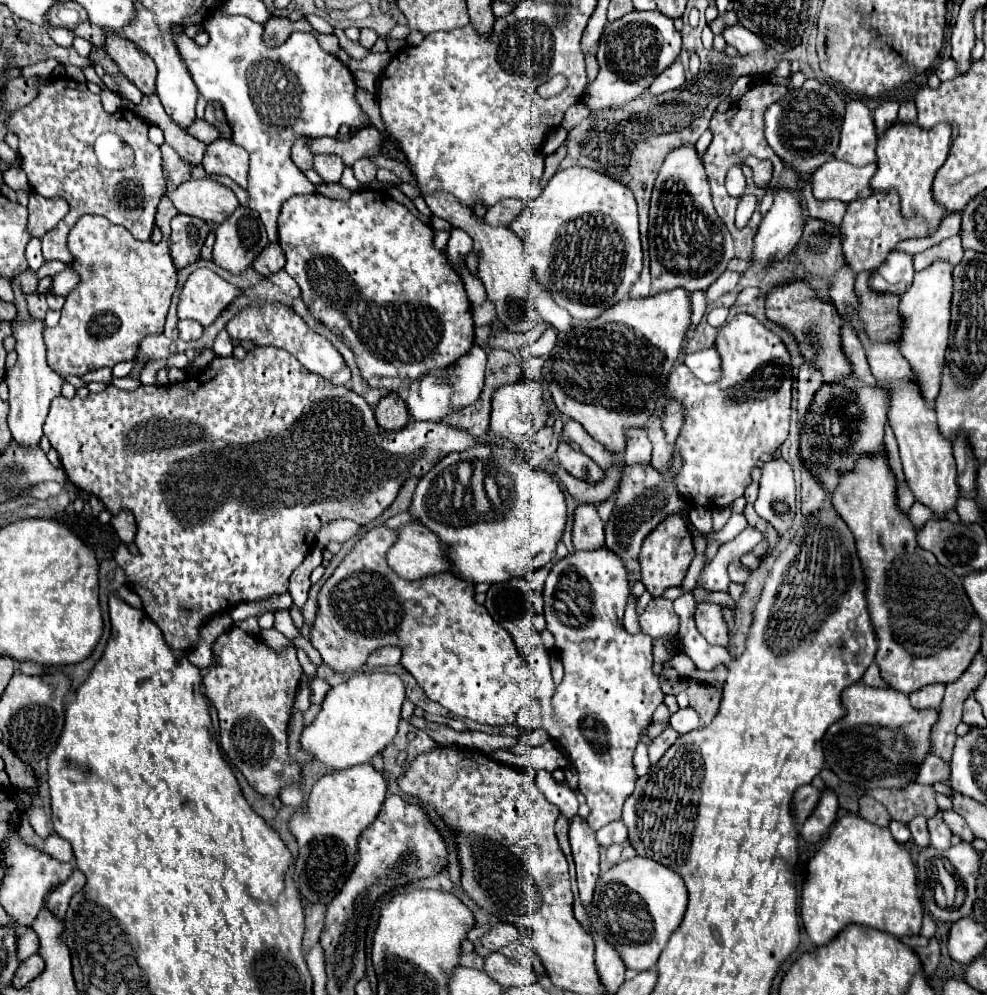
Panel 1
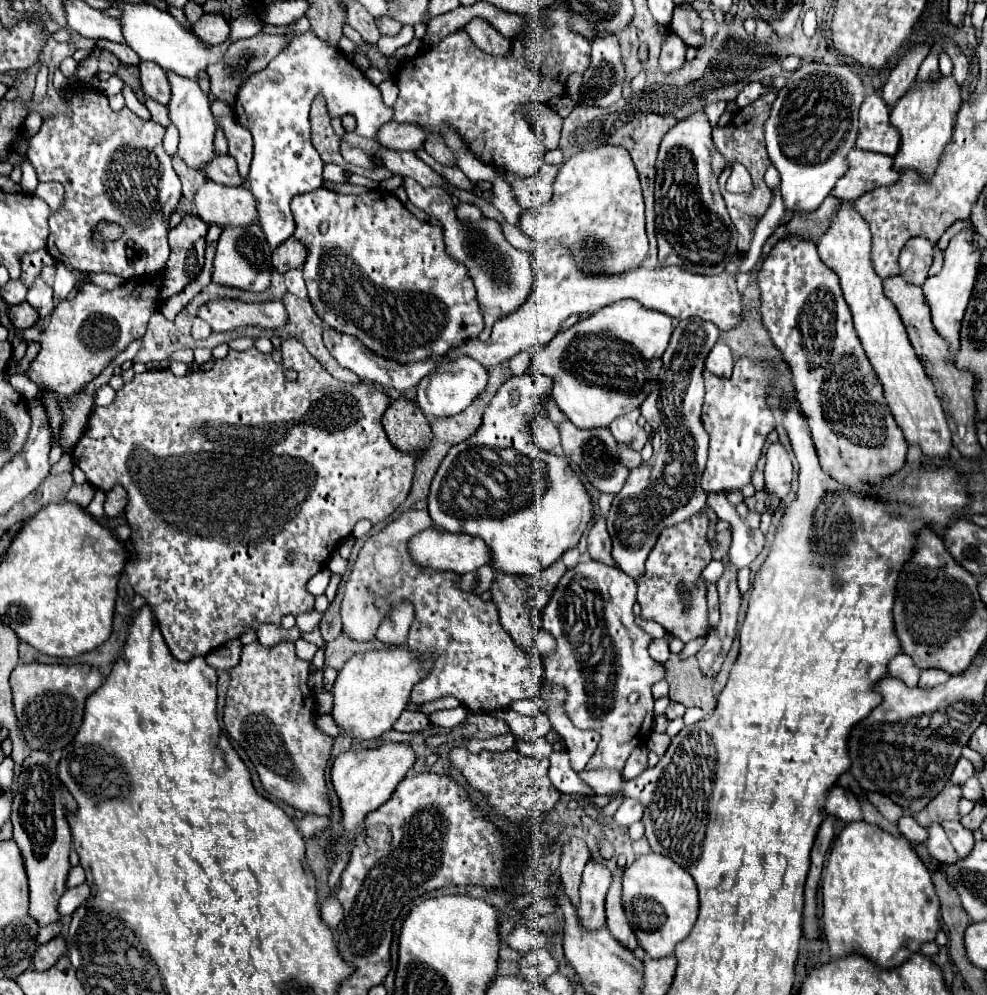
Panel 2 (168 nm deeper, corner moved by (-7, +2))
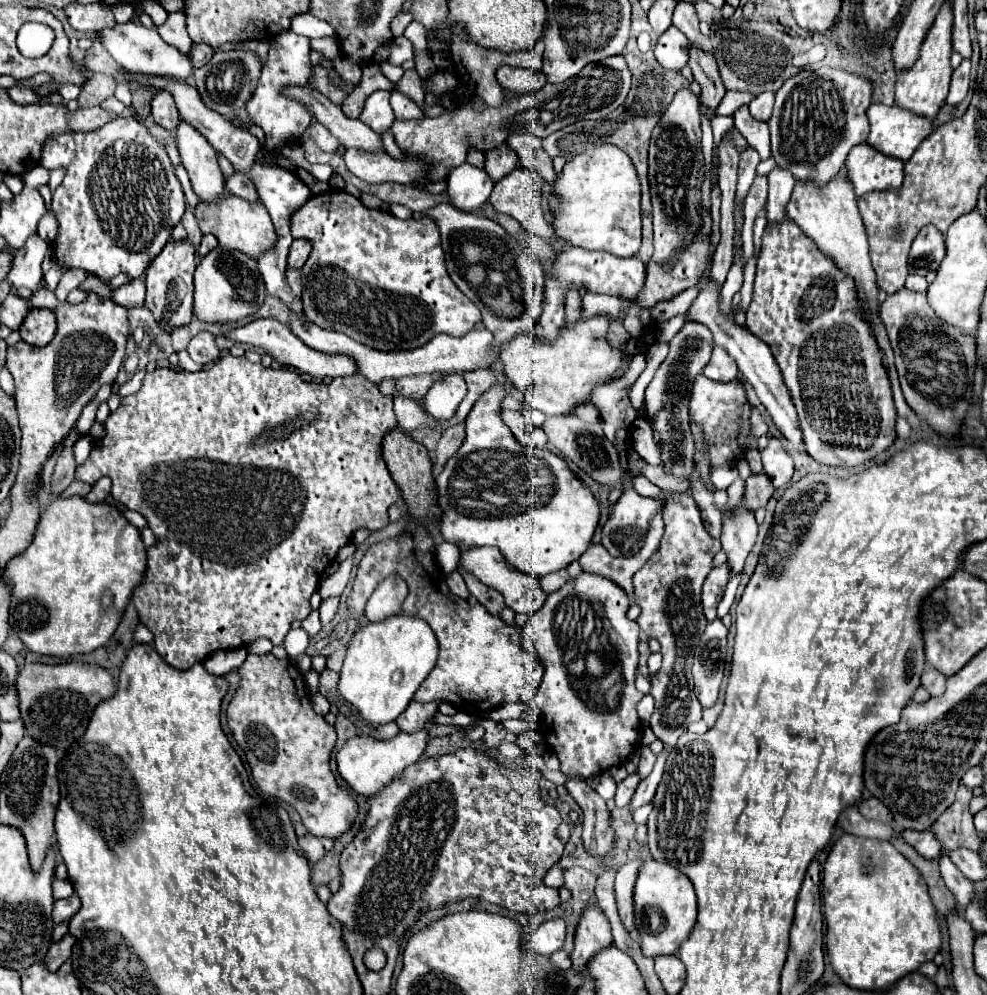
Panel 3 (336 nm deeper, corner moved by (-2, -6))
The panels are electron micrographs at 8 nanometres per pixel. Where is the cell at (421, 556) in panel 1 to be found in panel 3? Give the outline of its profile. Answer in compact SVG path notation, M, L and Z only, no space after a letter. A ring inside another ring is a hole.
M475 546L475 548L465 548L465 550L461 550L459 568L467 570L469 574L473 574L473 576L475 576L477 580L481 580L483 584L499 590L499 592L505 596L505 604L507 604L515 614L521 612L521 614L531 616L531 614L535 614L535 612L543 606L543 602L545 602L545 598L547 598L547 594L545 594L545 592L541 590L541 586L539 586L539 578L535 578L533 574L523 574L523 572L517 572L517 570L511 570L497 548L477 548L477 546Z

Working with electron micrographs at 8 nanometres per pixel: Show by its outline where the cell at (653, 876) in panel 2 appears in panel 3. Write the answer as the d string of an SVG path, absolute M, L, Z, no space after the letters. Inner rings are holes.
M649 858L639 868L633 900L635 900L635 926L641 934L643 954L649 958L675 954L679 950L679 944L687 938L697 920L697 898L691 880L673 866Z

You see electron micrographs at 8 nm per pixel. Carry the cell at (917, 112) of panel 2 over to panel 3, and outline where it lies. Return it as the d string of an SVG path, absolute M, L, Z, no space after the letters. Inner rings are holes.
M947 2L939 10L923 46L919 60L897 78L895 84L895 106L909 110L917 116L925 116L929 120L935 120L941 106L945 104L947 92L949 92L949 78L951 78L951 66L949 66L949 56L951 56L951 8Z

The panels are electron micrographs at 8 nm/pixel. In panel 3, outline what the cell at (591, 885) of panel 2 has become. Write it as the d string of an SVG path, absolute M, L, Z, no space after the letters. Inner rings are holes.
M589 902L575 928L575 948L571 954L573 968L583 972L591 954L597 954L603 946L609 946L611 942L613 938L611 924L607 924L607 914L599 910L597 902Z

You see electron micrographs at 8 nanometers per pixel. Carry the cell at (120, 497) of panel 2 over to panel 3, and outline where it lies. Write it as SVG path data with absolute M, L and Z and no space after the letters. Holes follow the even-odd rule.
M101 478L93 488L91 488L91 492L87 494L87 502L91 502L91 504L99 504L99 502L105 502L107 498L109 498L109 494L111 494L111 480L109 478Z

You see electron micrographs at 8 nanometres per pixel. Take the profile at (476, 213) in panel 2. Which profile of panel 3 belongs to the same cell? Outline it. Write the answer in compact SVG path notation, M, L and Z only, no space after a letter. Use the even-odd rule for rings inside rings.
M467 162L451 170L447 178L447 194L451 198L451 204L461 212L479 210L489 200L491 190L493 182L489 180L487 172Z

